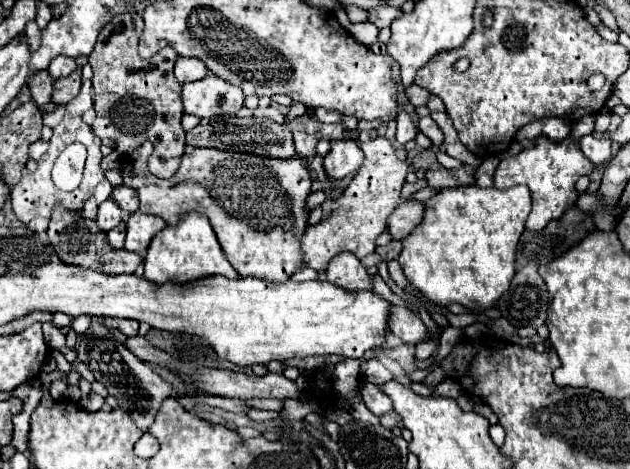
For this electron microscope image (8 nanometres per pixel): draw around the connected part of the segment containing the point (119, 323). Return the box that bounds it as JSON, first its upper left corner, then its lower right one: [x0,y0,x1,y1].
[105,319,139,337]

